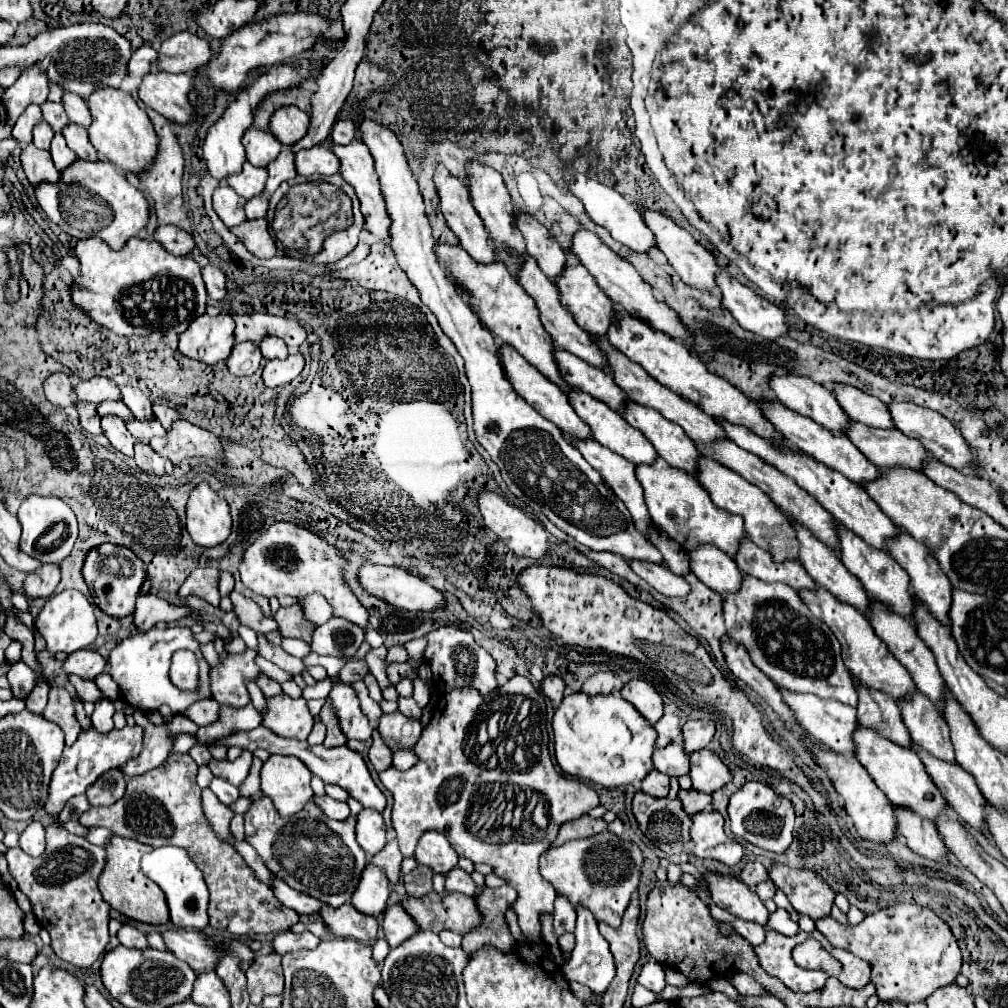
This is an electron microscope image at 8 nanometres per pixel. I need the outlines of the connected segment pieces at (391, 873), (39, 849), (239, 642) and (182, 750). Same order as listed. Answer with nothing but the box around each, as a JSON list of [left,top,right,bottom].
[[372,840,404,886],[18,820,44,856],[225,634,247,653],[174,734,198,754]]

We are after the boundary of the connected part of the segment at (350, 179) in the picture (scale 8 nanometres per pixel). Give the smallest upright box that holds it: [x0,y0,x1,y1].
[330,138,390,240]

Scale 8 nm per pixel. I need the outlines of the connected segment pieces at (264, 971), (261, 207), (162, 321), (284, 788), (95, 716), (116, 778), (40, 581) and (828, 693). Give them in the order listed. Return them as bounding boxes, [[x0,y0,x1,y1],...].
[[246,954,284,1006],[244,194,268,220],[70,236,206,336],[260,754,314,816],[90,698,114,732],[86,770,126,806],[24,564,60,598],[724,574,858,706]]

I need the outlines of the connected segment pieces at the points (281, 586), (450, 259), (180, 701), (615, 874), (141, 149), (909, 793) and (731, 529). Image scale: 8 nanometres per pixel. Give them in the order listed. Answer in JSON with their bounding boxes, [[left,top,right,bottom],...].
[[238,520,368,630],[434,244,570,392],[108,628,210,712],[540,830,642,928],[86,88,156,174],[852,726,944,820],[636,458,744,556]]

